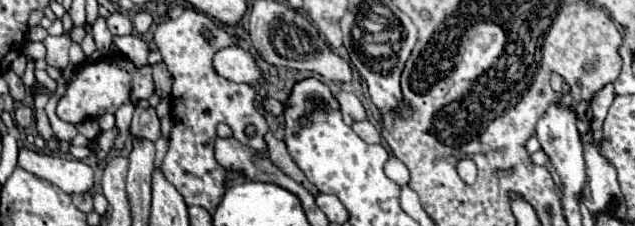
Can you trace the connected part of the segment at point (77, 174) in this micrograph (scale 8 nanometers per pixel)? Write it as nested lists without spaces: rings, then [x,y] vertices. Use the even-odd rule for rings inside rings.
[[[22,147],[18,153],[18,167],[24,167],[24,171],[32,171],[34,175],[48,179],[50,183],[58,185],[66,193],[84,193],[90,191],[94,177],[92,169],[70,157],[62,155],[46,155],[28,147]]]

